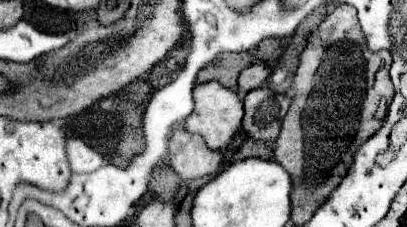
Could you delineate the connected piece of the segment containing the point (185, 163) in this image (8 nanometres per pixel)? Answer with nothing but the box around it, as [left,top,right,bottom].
[167,129,223,181]

